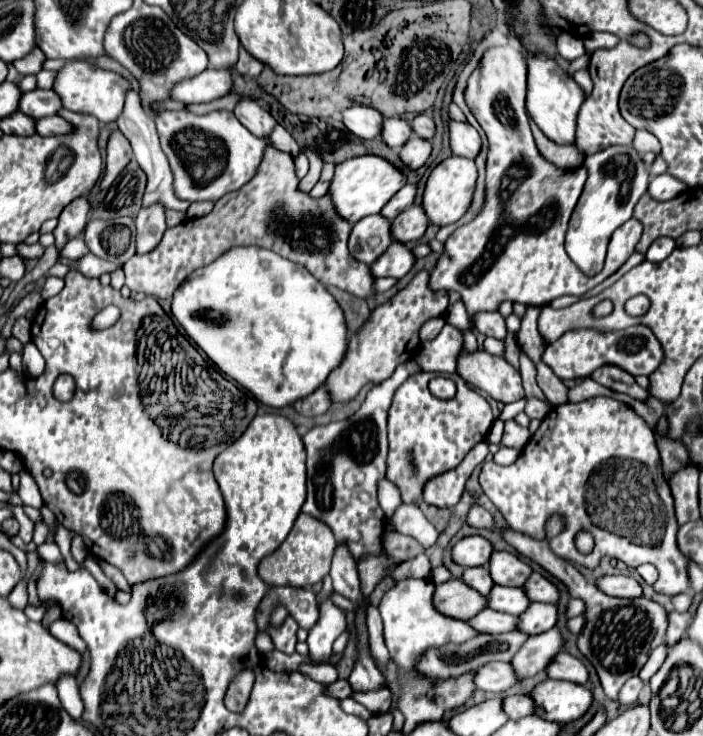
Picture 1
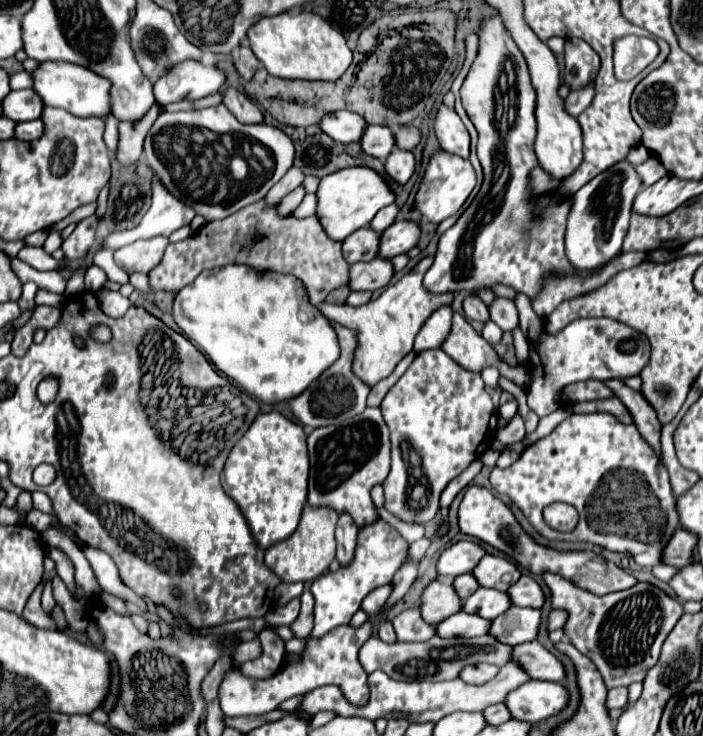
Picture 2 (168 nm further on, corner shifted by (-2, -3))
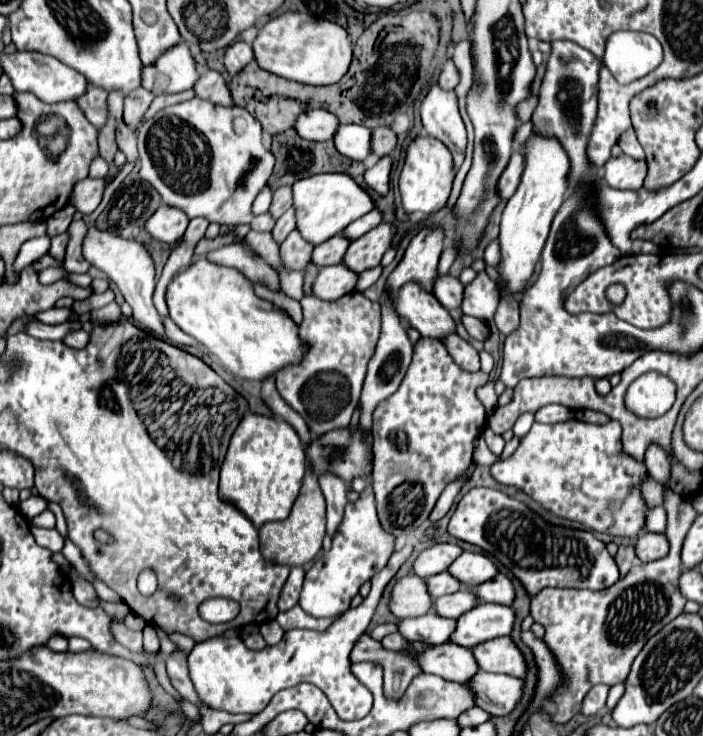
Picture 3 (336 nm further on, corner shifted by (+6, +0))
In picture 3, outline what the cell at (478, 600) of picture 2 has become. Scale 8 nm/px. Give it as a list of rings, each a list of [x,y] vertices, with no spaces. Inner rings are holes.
[[[463,588],[455,594],[437,598],[433,602],[433,610],[435,610],[435,614],[439,614],[443,618],[459,618],[459,614],[463,614],[475,606],[475,600],[477,600],[475,594],[471,590]]]

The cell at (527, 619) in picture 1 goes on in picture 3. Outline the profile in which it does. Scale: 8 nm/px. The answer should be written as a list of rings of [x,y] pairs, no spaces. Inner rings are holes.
[[[479,602],[475,610],[467,610],[467,614],[459,616],[455,634],[451,634],[449,640],[459,646],[473,648],[479,642],[497,636],[509,636],[513,622],[515,622],[515,612],[509,606]]]

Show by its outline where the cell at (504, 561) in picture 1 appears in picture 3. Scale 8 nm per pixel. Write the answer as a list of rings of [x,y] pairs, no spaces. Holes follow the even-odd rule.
[[[463,552],[449,568],[447,572],[457,578],[465,588],[479,586],[493,578],[497,574],[495,564],[485,556],[485,554],[475,554],[475,552]]]

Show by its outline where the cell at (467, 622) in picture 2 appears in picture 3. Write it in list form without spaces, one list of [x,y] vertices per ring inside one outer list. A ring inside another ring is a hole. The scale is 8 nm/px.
[[[427,612],[425,616],[405,618],[397,624],[397,632],[405,640],[419,640],[427,644],[443,644],[449,640],[455,630],[455,620],[441,618],[435,612]]]

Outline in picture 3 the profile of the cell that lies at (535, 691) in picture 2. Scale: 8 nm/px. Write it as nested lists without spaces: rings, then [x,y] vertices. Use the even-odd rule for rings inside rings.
[[[481,670],[475,674],[475,678],[469,678],[465,684],[475,694],[475,706],[487,710],[491,716],[509,714],[523,694],[523,680],[521,678],[503,676],[503,674],[489,674],[489,672],[481,672]]]

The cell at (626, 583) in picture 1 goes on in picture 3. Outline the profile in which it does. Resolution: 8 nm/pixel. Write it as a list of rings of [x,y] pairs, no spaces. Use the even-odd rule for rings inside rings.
[[[469,490],[449,520],[449,534],[457,540],[479,546],[497,558],[523,584],[531,598],[547,586],[603,590],[619,580],[613,556],[591,530],[573,530],[549,524],[527,504],[507,496],[503,490]]]

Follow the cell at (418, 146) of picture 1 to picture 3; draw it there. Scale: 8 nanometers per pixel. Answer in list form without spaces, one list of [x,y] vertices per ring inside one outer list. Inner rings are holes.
[[[381,158],[373,168],[365,172],[365,182],[369,188],[373,188],[377,194],[385,196],[389,190],[389,172],[391,172],[391,158]]]

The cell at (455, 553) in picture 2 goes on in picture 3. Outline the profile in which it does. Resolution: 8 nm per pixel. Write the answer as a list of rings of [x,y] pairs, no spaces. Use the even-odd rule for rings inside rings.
[[[433,544],[425,548],[417,560],[413,562],[413,572],[421,578],[445,572],[447,566],[461,554],[463,550],[457,544]]]

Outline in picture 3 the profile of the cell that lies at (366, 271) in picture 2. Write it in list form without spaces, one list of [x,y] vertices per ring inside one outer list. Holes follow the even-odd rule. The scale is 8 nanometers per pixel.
[[[335,264],[335,266],[327,266],[321,268],[311,290],[313,296],[319,300],[337,300],[349,292],[355,290],[355,282],[357,282],[357,274],[347,270],[343,264]]]

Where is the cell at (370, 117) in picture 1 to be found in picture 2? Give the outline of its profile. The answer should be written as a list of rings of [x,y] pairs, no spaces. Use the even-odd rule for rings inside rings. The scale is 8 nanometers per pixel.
[[[335,111],[325,115],[319,125],[331,139],[339,143],[359,143],[367,121],[363,121],[363,117],[353,111]]]

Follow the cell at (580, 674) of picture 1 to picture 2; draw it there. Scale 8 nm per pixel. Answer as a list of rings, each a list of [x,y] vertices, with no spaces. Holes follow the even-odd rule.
[[[539,641],[515,645],[513,659],[531,675],[531,679],[557,681],[557,683],[565,683],[567,679],[563,663],[551,651],[547,651]]]

